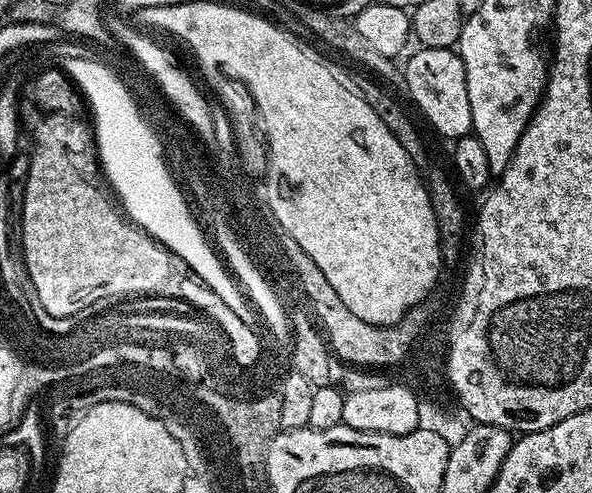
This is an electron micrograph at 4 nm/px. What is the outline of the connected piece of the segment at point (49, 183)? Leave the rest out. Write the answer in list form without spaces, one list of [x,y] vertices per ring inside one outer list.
[[[48,111],[40,114],[34,123],[39,127],[39,136],[33,140],[35,148],[29,151],[30,163],[26,167],[26,178],[24,179],[23,262],[27,265],[29,286],[34,295],[43,295],[43,303],[47,303],[47,311],[55,311],[56,314],[64,317],[71,308],[76,308],[83,303],[91,303],[91,299],[99,299],[99,295],[118,291],[163,291],[165,293],[184,291],[186,295],[196,294],[197,287],[194,282],[183,284],[186,279],[189,279],[189,272],[181,259],[171,259],[171,255],[167,255],[167,251],[159,251],[159,247],[155,247],[155,243],[151,243],[151,239],[147,239],[147,235],[139,235],[139,231],[135,231],[135,227],[127,227],[127,223],[123,223],[123,219],[119,219],[119,215],[115,215],[115,211],[111,211],[113,201],[109,201],[107,195],[103,195],[103,183],[99,183],[99,174],[95,172],[95,167],[100,162],[99,152],[93,146],[89,138],[89,130],[85,129],[81,117],[78,115],[76,119],[63,119],[63,115],[54,115],[53,112]]]

